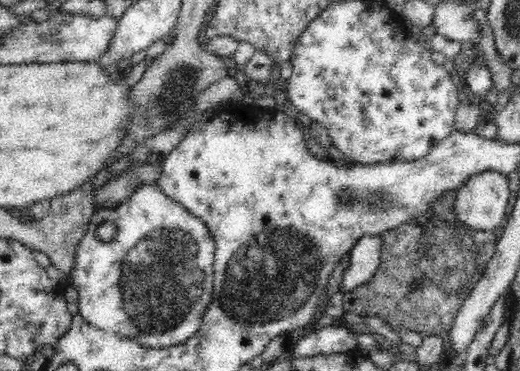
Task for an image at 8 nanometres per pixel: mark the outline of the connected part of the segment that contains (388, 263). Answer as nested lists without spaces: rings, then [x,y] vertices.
[[[456,190],[445,191],[422,215],[414,217],[412,221],[404,223],[398,229],[379,235],[381,264],[368,281],[344,293],[343,309],[345,311],[359,316],[378,314],[389,323],[392,329],[403,328],[416,331],[423,338],[449,332],[460,305],[464,303],[464,299],[470,295],[472,288],[481,278],[486,265],[496,251],[499,240],[493,230],[474,231],[459,221],[452,209]]]

